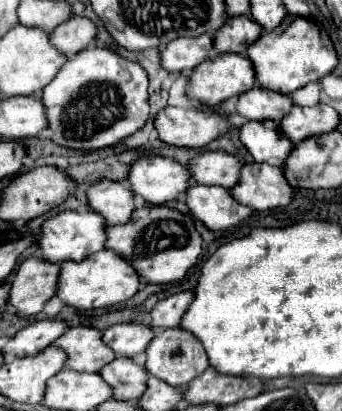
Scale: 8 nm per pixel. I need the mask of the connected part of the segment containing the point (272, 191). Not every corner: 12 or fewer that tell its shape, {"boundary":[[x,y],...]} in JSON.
{"boundary":[[279,166],[241,168],[229,192],[253,210],[287,206],[293,188]]}

